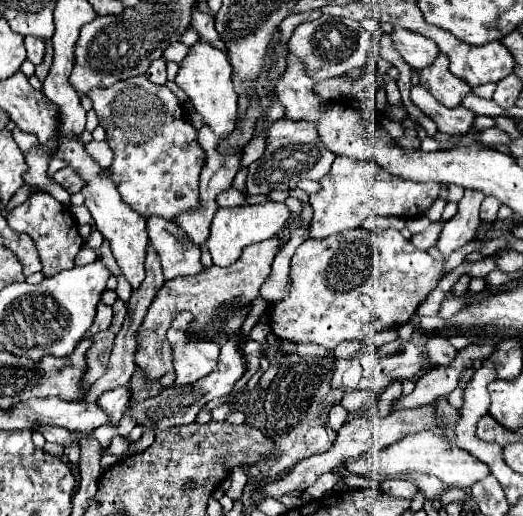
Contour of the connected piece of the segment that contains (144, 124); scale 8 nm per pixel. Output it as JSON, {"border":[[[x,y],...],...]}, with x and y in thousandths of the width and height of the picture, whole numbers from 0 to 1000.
{"border":[[[279,145],[252,149],[252,157],[226,157],[207,172],[176,172],[168,188],[180,200],[180,215],[191,242],[203,250],[203,273],[218,293],[218,316],[210,324],[214,351],[222,355],[233,390],[252,401],[275,424],[298,417],[329,428],[352,405],[375,401],[379,390],[379,343],[394,316],[394,297],[375,273],[375,250],[352,227],[340,188],[317,165],[294,165]]]}

